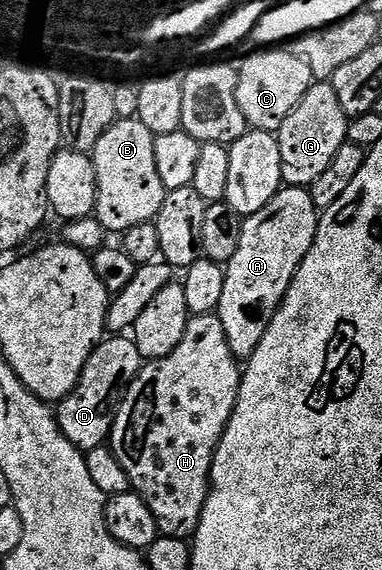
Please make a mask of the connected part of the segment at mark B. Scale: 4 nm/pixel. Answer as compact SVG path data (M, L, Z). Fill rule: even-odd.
M137 117L117 119L98 137L90 158L96 174L96 210L94 217L103 225L105 232L123 233L134 225L151 223L162 209L166 194L162 177L154 166L154 141L156 136Z

